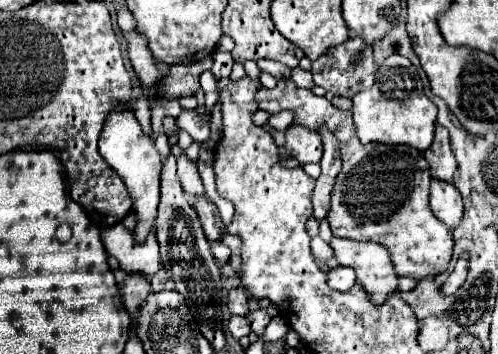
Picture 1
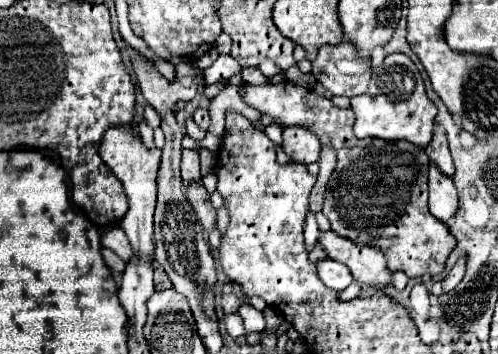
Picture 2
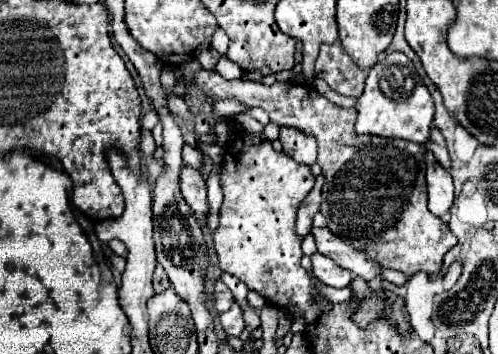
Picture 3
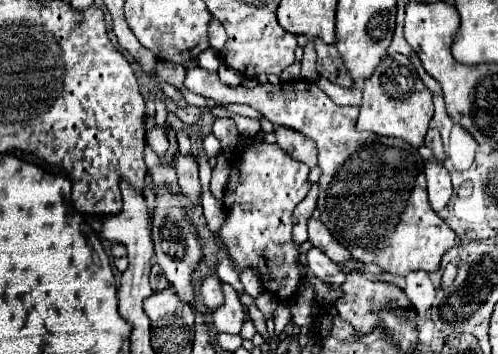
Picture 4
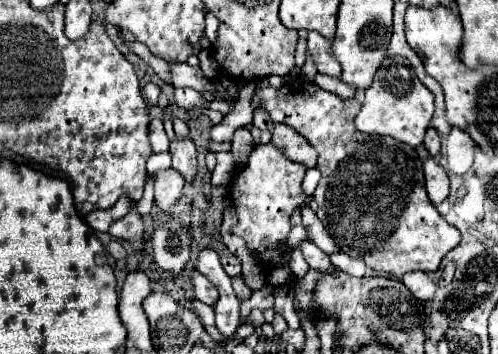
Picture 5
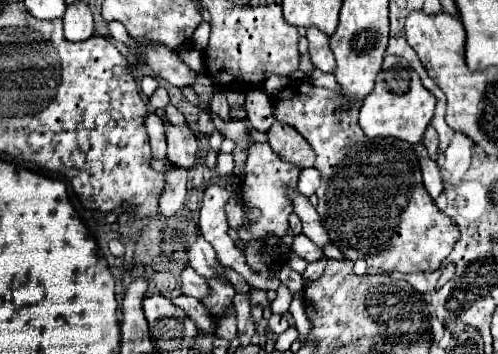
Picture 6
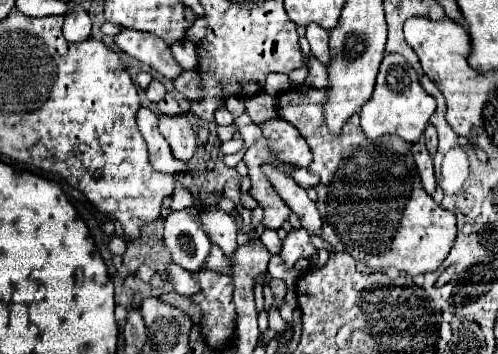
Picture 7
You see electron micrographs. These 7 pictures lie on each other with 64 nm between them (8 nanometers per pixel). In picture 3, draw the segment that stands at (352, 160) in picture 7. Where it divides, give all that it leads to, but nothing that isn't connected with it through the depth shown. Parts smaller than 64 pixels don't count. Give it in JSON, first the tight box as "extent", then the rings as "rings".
{"extent":[194,70,458,276],"rings":[[[202,70],[202,72],[196,74],[194,86],[198,86],[198,88],[200,88],[206,96],[210,96],[210,98],[236,98],[236,100],[240,100],[242,104],[246,104],[248,108],[254,108],[254,106],[256,106],[256,108],[262,108],[262,110],[270,116],[270,122],[274,122],[274,124],[278,124],[278,126],[298,128],[298,130],[302,130],[302,132],[306,132],[306,134],[312,134],[312,136],[318,140],[318,164],[320,164],[320,168],[322,168],[324,174],[326,174],[326,184],[324,184],[324,190],[322,190],[322,206],[320,206],[320,212],[326,216],[328,228],[330,228],[336,236],[340,236],[340,238],[352,242],[354,248],[366,250],[366,254],[372,256],[374,260],[378,260],[384,268],[400,270],[400,272],[404,272],[406,276],[414,276],[414,274],[418,274],[418,272],[426,272],[426,274],[438,274],[438,272],[440,272],[444,254],[446,254],[450,248],[454,248],[454,246],[458,244],[458,240],[456,240],[456,236],[452,236],[450,228],[448,228],[440,218],[436,218],[436,216],[428,210],[428,206],[426,206],[426,148],[424,148],[424,146],[412,144],[412,142],[408,142],[408,140],[390,140],[390,138],[380,138],[380,136],[360,136],[360,134],[356,134],[356,132],[354,132],[356,110],[354,110],[354,108],[340,108],[340,106],[332,104],[328,98],[324,98],[322,94],[318,94],[316,88],[310,86],[310,84],[300,84],[300,82],[288,80],[288,82],[274,82],[272,86],[264,86],[264,84],[250,82],[250,80],[244,80],[244,78],[230,82],[230,80],[224,80],[224,78],[222,78],[220,74],[216,74],[216,72]]]}

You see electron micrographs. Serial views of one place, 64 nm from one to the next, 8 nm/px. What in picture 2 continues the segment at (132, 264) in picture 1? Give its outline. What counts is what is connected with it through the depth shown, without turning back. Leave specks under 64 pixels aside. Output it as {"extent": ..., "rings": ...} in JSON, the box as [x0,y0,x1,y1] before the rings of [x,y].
{"extent":[102,228,132,262],"rings":[[[110,228],[108,232],[104,232],[102,236],[102,246],[110,248],[112,252],[116,252],[124,262],[128,262],[132,258],[132,246],[128,244],[128,238],[124,236],[122,228]]]}

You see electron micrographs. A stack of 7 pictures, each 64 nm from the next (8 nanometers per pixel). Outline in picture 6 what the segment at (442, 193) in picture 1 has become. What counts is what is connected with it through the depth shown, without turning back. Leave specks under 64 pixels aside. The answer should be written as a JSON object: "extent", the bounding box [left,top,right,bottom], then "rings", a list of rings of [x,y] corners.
{"extent":[414,144,444,200],"rings":[[[416,144],[414,146],[418,158],[420,158],[420,168],[422,168],[422,176],[424,176],[424,186],[428,190],[428,194],[432,196],[432,200],[436,200],[442,192],[444,192],[444,182],[442,182],[442,174],[440,168],[436,164],[436,160],[432,160],[424,148],[424,144]]]}

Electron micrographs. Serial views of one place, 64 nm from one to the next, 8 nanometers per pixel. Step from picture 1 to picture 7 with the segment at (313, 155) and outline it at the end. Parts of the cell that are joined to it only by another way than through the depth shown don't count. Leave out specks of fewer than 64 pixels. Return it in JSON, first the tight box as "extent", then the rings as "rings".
{"extent":[262,118,312,168],"rings":[[[274,118],[262,126],[262,132],[268,140],[268,148],[280,162],[304,168],[312,162],[312,152],[308,144],[290,122]]]}

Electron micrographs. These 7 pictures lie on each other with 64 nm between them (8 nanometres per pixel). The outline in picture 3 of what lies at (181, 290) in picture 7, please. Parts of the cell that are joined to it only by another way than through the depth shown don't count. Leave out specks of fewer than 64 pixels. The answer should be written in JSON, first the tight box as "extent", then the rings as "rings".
{"extent":[214,282,234,312],"rings":[[[216,282],[216,300],[214,300],[214,308],[218,312],[226,312],[230,306],[232,306],[234,298],[232,298],[232,292],[228,290],[228,286],[224,282]]]}

